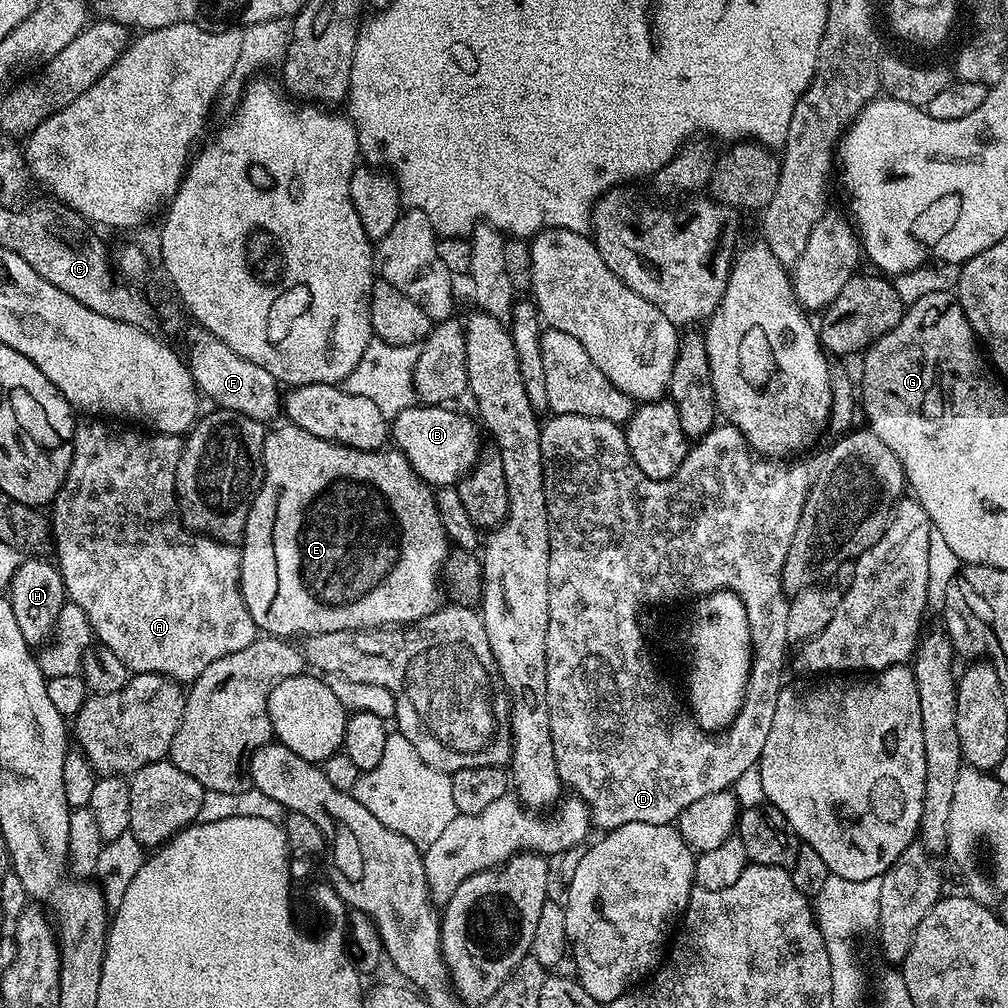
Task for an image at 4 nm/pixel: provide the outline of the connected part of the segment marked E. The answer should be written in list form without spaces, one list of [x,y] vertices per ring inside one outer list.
[[[280,423],[275,425],[277,428],[273,432],[271,429],[264,434],[264,481],[260,483],[256,497],[252,500],[240,548],[240,593],[257,629],[261,633],[281,638],[307,638],[314,634],[334,634],[338,630],[358,632],[366,628],[407,626],[440,609],[440,584],[442,588],[442,573],[444,562],[450,555],[450,541],[438,514],[433,489],[412,469],[407,458],[398,450],[367,452],[348,448],[345,444],[318,438],[297,424]]]

